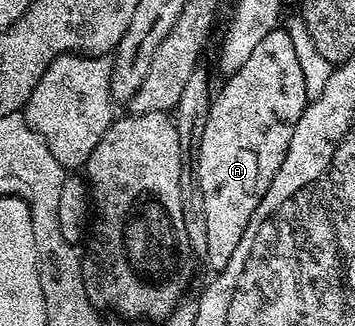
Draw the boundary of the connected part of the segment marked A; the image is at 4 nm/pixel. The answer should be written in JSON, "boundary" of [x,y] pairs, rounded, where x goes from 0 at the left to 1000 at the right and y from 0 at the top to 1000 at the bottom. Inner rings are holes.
{"boundary":[[[803,89],[755,101],[721,138],[710,175],[634,252],[625,270],[611,270],[552,479],[586,727],[575,794],[592,804],[603,837],[642,813],[665,748],[687,727],[721,629],[755,592],[755,567],[766,567],[766,543],[777,543],[777,518],[789,518],[789,494],[811,469],[823,396],[834,396],[868,313],[834,138]]]}

